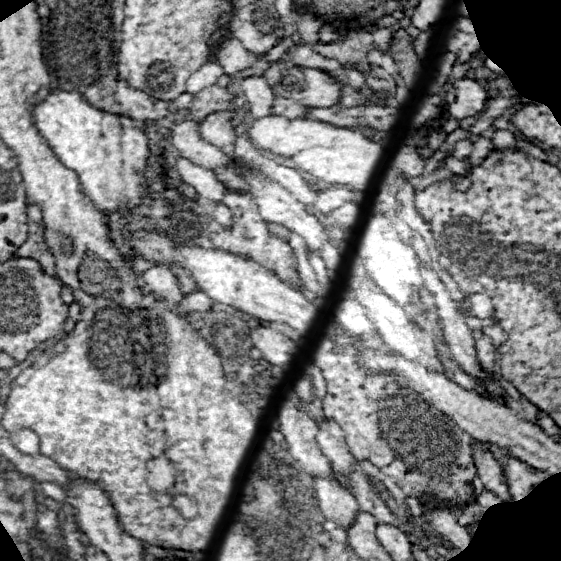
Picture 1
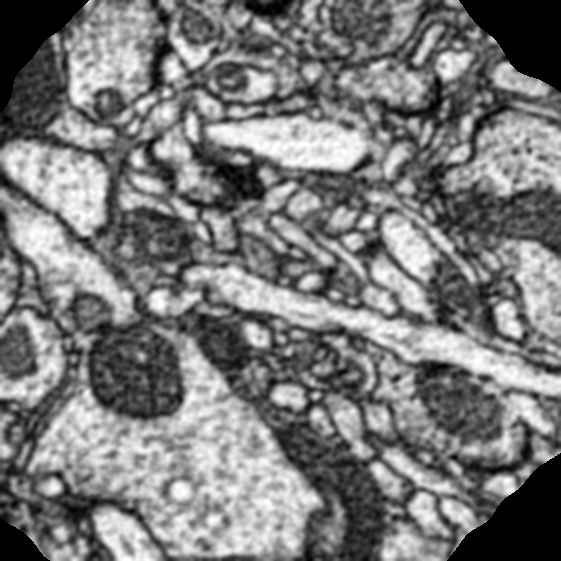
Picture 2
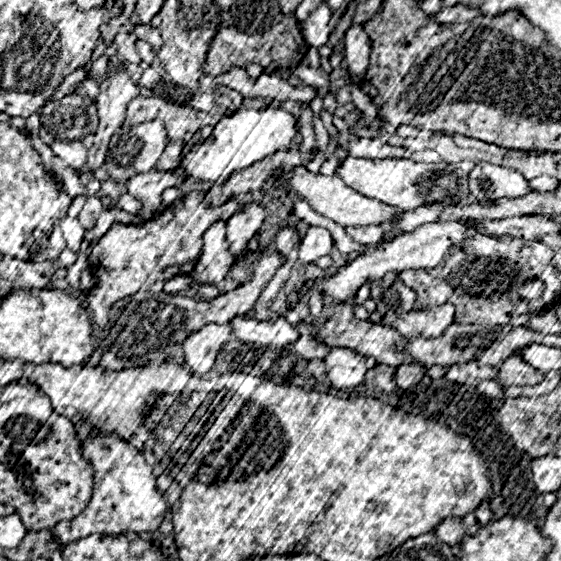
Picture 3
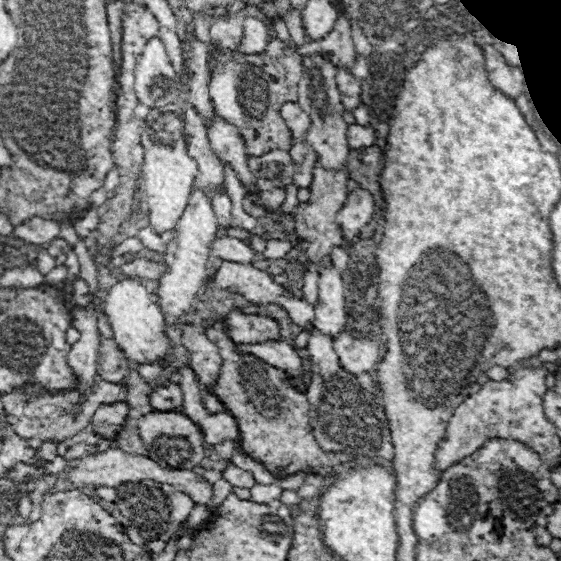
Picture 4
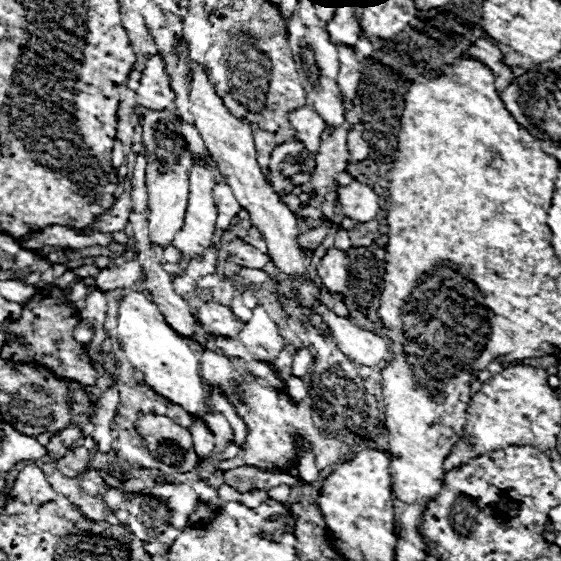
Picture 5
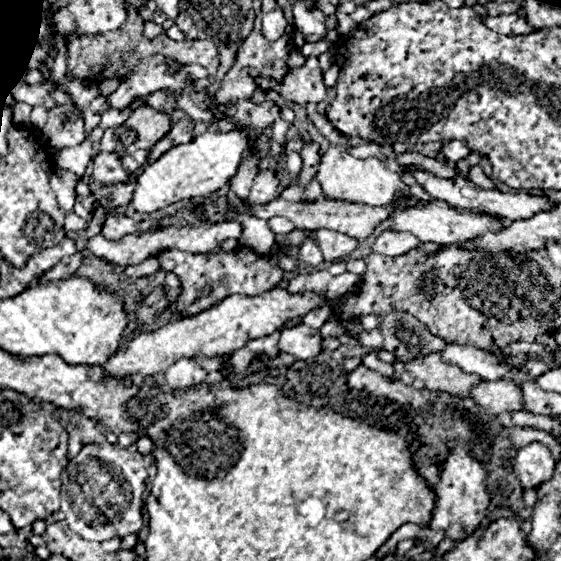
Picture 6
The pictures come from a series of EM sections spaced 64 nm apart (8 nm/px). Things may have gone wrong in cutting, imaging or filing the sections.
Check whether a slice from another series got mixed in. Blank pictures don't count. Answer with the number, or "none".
none

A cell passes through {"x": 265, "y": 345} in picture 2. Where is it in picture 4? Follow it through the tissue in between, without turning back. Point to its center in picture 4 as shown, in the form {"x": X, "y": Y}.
{"x": 331, "y": 312}

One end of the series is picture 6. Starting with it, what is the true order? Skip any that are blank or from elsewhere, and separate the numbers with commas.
6, 1, 2, 5, 3, 4

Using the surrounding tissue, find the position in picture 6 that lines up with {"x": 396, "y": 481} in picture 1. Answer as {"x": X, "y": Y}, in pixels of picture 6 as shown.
{"x": 518, "y": 335}

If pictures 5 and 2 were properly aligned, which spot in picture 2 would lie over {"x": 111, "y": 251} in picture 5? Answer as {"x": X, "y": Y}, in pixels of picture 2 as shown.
{"x": 420, "y": 179}

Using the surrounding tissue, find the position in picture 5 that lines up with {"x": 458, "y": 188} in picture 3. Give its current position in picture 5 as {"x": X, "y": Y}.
{"x": 166, "y": 117}

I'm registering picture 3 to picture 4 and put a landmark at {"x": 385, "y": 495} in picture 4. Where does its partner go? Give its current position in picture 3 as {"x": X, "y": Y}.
{"x": 54, "y": 356}

